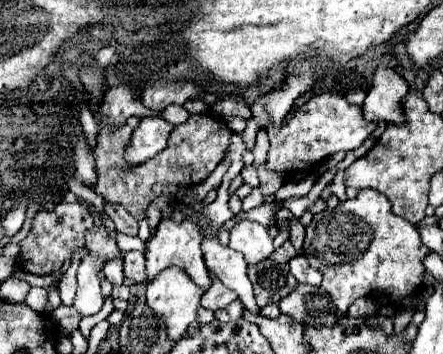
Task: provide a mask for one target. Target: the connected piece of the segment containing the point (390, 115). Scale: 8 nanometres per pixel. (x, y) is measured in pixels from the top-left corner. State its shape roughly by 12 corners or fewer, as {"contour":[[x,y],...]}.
{"contour":[[379,66],[363,102],[371,122],[405,122],[401,100],[409,86]]}

